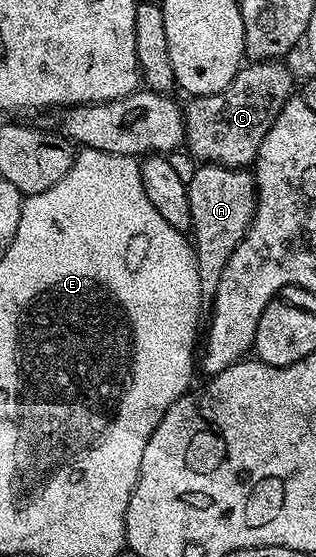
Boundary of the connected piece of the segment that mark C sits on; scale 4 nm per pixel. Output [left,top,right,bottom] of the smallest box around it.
[183,60,295,170]

